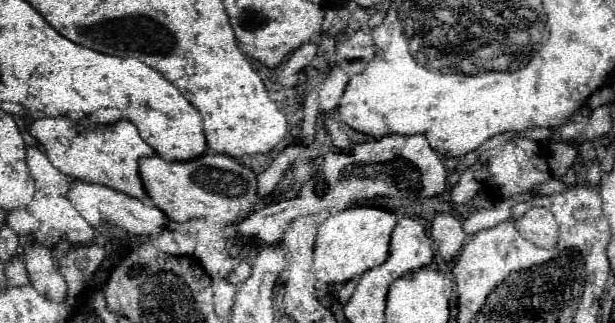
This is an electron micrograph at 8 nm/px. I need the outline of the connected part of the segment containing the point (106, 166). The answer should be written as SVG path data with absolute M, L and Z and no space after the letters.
M38 118L30 124L30 134L44 144L44 154L54 168L60 168L66 176L92 180L116 188L128 196L142 198L142 182L138 176L138 160L152 154L152 148L138 136L132 122L120 120L114 124L98 125L95 130L84 130L68 118Z

